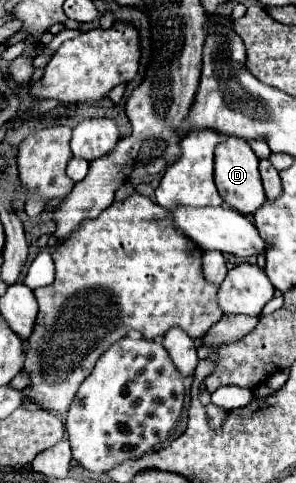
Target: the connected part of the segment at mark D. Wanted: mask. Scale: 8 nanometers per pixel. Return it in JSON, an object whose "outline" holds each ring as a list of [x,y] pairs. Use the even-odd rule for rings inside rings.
{"outline":[[[228,135],[224,141],[218,143],[218,147],[214,151],[214,181],[216,181],[220,197],[230,207],[234,207],[236,211],[240,211],[244,215],[252,215],[266,201],[260,173],[258,173],[258,157],[252,151],[252,147],[248,145],[248,141],[244,141],[244,139]]]}

